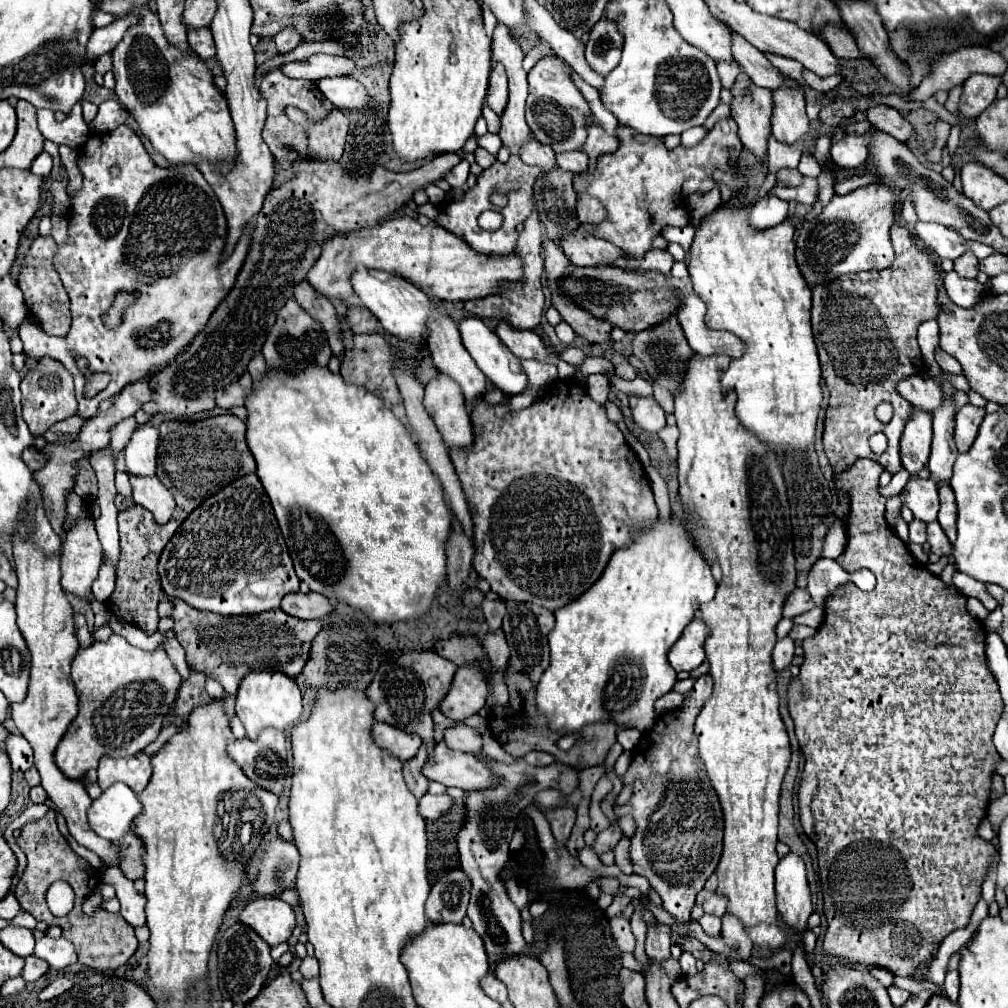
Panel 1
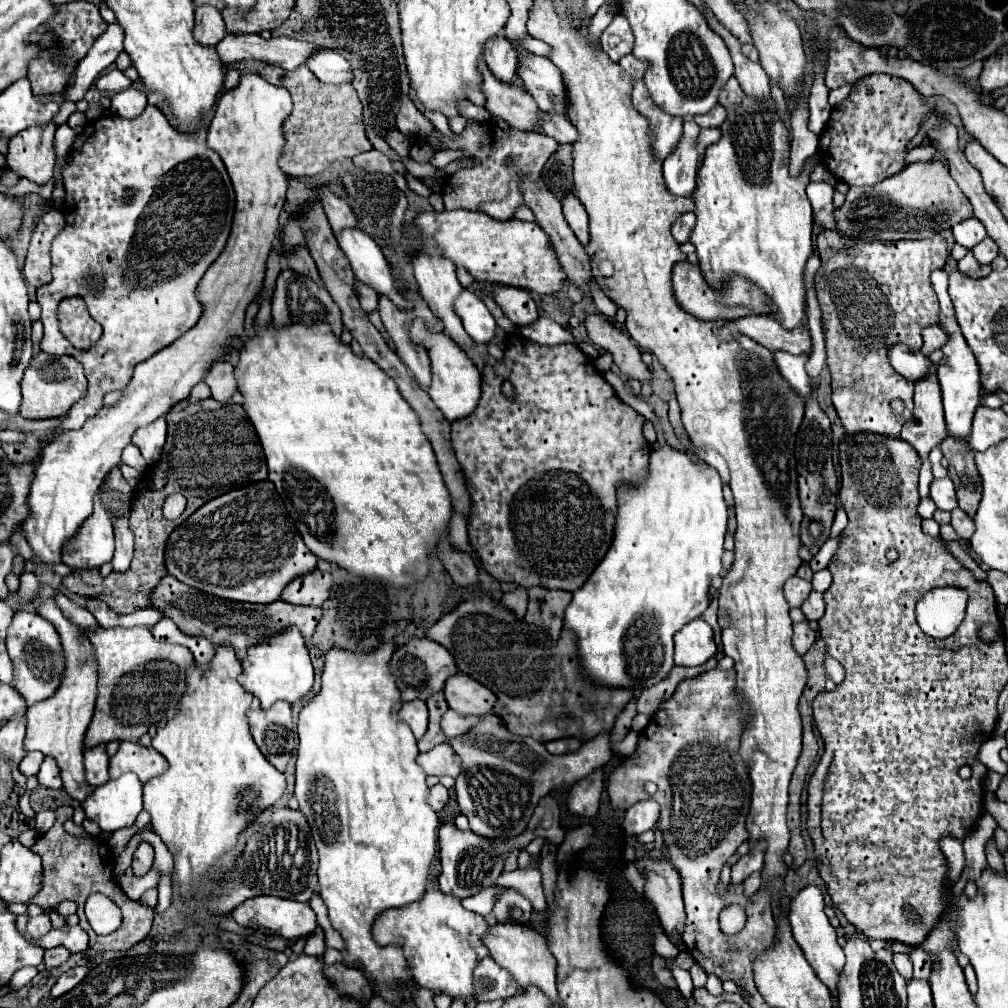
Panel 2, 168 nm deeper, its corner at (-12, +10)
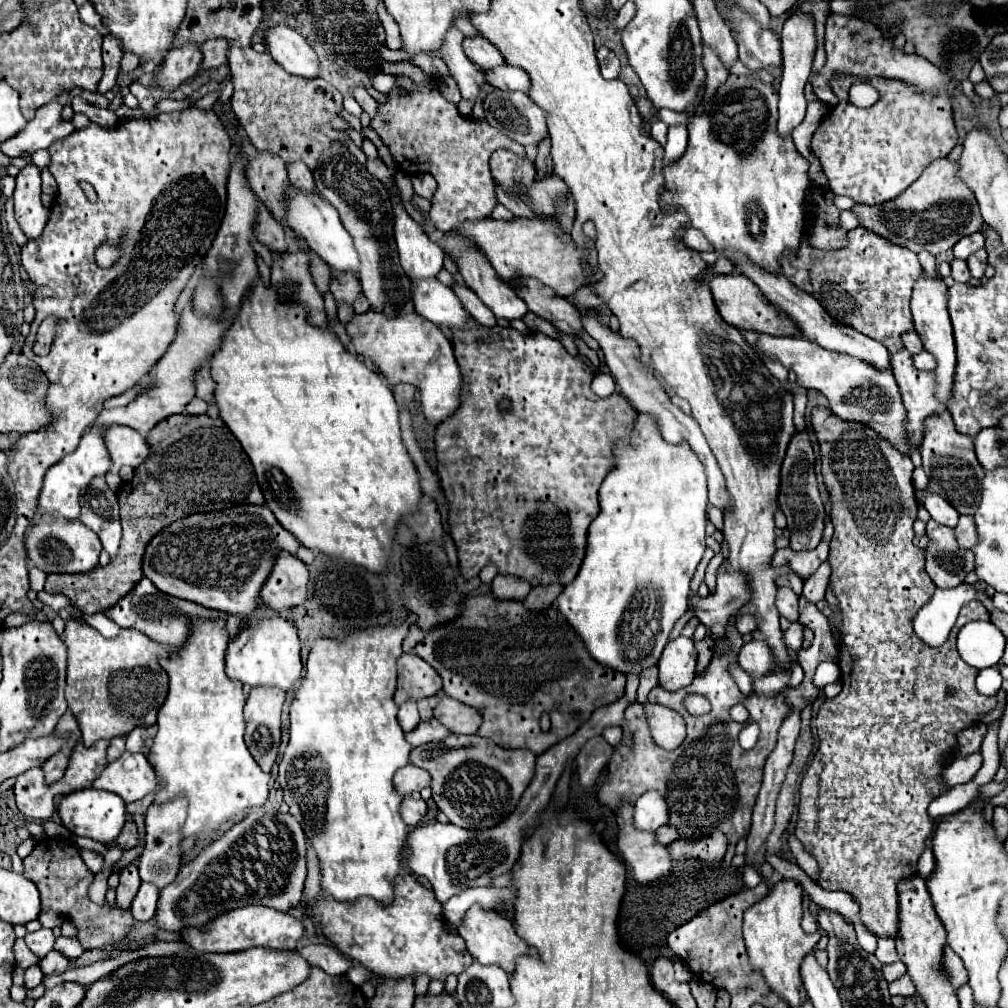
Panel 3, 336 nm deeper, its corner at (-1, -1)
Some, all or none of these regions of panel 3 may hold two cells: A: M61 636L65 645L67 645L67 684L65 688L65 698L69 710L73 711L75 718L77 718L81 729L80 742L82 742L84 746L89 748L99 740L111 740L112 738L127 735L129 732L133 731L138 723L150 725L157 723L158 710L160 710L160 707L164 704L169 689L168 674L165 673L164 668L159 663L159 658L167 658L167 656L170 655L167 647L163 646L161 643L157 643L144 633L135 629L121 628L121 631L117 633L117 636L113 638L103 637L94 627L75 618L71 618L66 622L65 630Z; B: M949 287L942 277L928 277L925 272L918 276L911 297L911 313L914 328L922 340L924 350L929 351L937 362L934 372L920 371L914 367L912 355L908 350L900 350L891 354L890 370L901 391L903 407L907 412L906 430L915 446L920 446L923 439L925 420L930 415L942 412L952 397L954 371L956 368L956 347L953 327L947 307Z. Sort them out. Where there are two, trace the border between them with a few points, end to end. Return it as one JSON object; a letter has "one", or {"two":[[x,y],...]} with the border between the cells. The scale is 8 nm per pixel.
{"A":"one","B":{"two":[[933,372],[936,396],[945,405]]}}

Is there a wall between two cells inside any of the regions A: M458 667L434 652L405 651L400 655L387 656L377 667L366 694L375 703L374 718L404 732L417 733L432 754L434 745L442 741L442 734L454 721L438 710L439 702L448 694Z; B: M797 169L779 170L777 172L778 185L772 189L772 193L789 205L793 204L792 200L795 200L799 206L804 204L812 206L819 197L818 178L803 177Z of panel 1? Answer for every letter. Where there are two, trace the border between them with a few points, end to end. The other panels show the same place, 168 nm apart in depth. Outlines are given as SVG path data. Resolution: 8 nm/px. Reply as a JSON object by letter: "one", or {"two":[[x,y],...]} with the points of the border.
{"A":{"two":[[437,709],[435,708],[431,712],[434,744]]},"B":{"two":[[803,177],[795,186],[778,185]]}}

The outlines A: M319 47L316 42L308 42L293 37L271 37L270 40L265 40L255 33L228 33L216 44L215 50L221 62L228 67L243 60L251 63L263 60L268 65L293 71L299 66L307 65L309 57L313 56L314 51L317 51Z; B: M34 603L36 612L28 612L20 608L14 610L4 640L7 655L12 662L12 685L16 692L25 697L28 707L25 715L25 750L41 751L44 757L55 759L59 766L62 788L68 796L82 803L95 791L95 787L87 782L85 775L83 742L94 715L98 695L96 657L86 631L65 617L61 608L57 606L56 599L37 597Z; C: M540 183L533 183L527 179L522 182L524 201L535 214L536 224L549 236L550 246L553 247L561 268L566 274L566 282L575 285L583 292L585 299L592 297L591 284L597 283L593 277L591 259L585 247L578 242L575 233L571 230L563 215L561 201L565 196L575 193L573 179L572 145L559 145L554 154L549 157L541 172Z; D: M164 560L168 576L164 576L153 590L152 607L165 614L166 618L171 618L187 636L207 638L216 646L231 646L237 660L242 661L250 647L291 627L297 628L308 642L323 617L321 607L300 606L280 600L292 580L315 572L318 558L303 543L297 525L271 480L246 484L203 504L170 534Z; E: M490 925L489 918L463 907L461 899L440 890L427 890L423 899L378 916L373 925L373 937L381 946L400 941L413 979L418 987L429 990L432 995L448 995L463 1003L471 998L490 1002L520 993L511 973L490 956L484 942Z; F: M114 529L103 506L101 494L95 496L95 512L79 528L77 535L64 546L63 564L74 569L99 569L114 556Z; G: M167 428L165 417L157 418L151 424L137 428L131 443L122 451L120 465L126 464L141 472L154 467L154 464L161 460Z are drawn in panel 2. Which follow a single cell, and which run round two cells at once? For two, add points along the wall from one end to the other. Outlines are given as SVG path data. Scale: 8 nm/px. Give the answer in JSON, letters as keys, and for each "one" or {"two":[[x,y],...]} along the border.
{"A":"one","B":{"two":[[35,613],[44,617],[56,631],[65,664],[54,691],[27,706]]},"C":{"two":[[540,182],[550,191],[560,201]]},"D":{"two":[[168,575],[225,599],[263,604],[279,600]]},"E":{"two":[[489,955],[473,969],[473,992],[476,998]]},"F":"one","G":{"two":[[131,443],[140,451],[148,467]]}}

